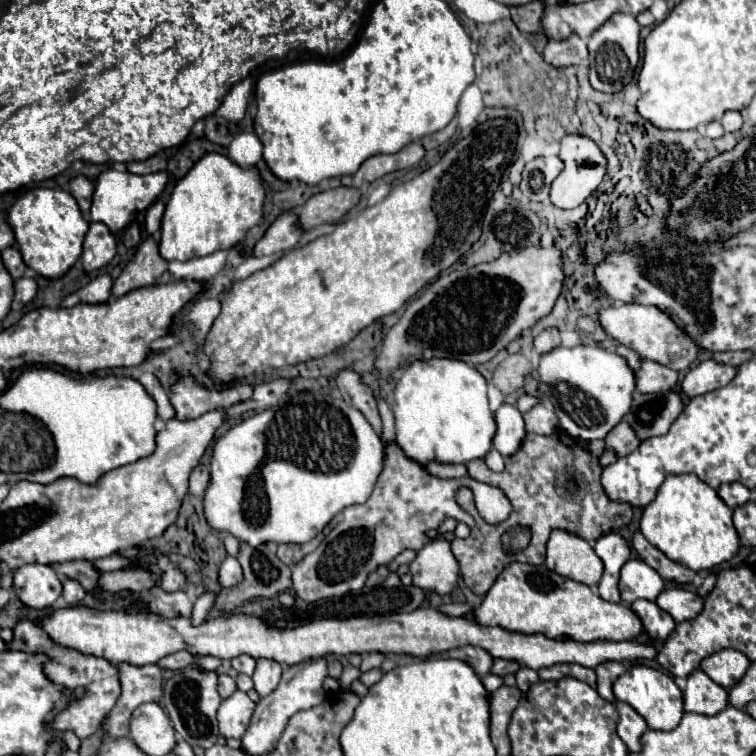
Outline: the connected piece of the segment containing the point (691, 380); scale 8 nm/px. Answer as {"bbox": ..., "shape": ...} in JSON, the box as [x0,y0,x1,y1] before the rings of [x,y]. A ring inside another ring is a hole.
{"bbox":[682,359,736,397],"shape":[[[712,359],[700,363],[698,367],[690,369],[690,373],[682,381],[682,393],[686,397],[704,395],[708,391],[716,391],[724,385],[728,385],[736,375],[736,367],[720,365]]]}

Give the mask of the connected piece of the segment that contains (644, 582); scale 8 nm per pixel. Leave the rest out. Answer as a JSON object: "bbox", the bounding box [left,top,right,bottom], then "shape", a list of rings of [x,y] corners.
{"bbox":[618,559,664,603],"shape":[[[630,559],[620,571],[618,589],[624,603],[634,603],[636,599],[654,601],[664,589],[664,579],[644,561]]]}

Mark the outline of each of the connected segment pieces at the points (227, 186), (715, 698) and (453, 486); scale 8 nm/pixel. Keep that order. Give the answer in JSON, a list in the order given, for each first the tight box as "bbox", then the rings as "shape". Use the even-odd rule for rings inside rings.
[{"bbox":[160,155,264,261],"shape":[[[204,155],[172,191],[162,217],[160,255],[166,261],[188,261],[234,247],[262,219],[264,189],[256,169],[242,169],[226,155]]]},{"bbox":[684,669,728,715],"shape":[[[696,669],[688,677],[684,691],[684,711],[700,715],[716,715],[728,707],[728,691],[714,683],[704,671]]]},{"bbox":[292,443,512,601],"shape":[[[396,443],[388,445],[384,469],[368,501],[346,507],[342,511],[342,521],[324,537],[322,545],[308,553],[300,563],[292,565],[294,595],[302,601],[318,601],[356,593],[364,587],[368,575],[376,571],[378,565],[388,565],[404,549],[420,551],[426,543],[430,543],[426,531],[438,529],[444,519],[452,517],[470,528],[474,527],[472,515],[466,513],[456,501],[456,491],[460,487],[468,487],[474,493],[474,503],[478,505],[478,513],[484,521],[502,523],[510,515],[512,505],[500,489],[474,481],[472,477],[462,477],[460,481],[438,479],[420,463],[408,459]]]}]

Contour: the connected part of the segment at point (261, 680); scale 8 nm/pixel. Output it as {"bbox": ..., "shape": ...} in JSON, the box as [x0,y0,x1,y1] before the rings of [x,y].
{"bbox":[252,659,282,697],"shape":[[[256,659],[256,669],[252,675],[254,689],[258,691],[260,697],[272,693],[282,677],[282,665],[272,661],[272,659]]]}

